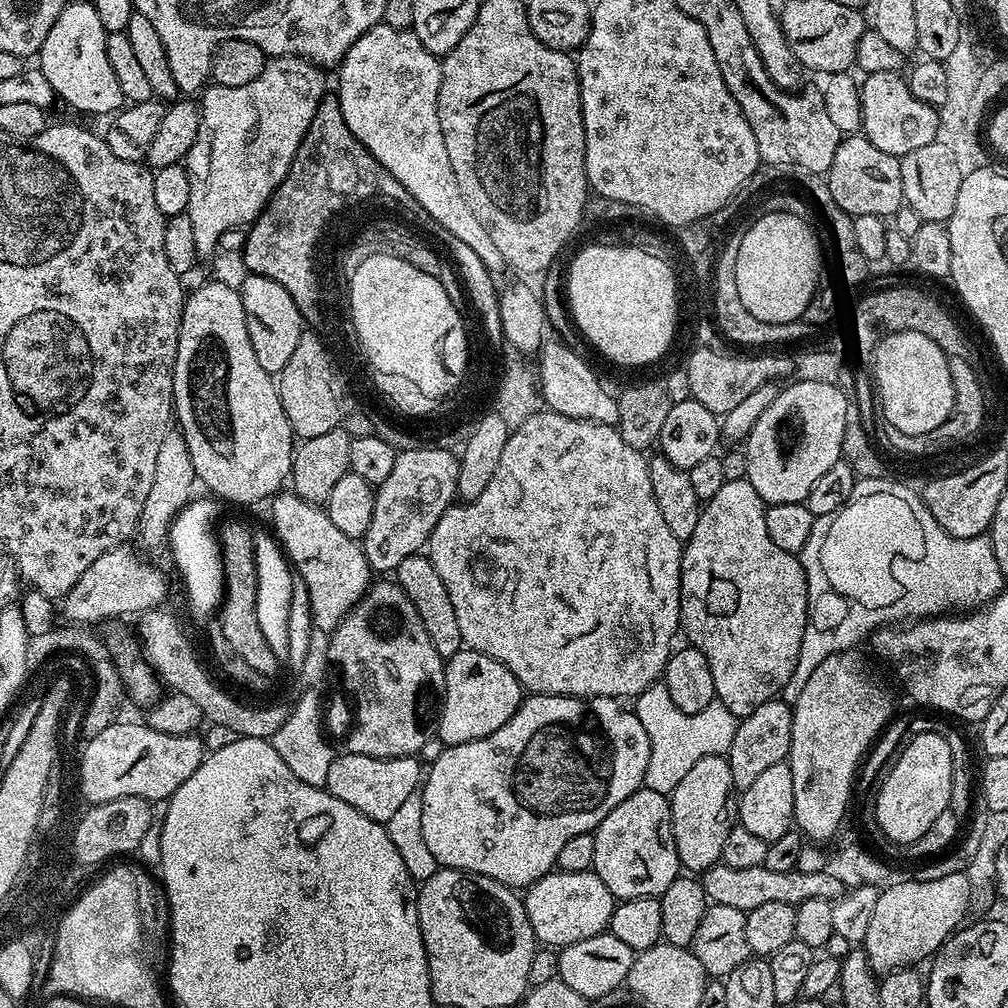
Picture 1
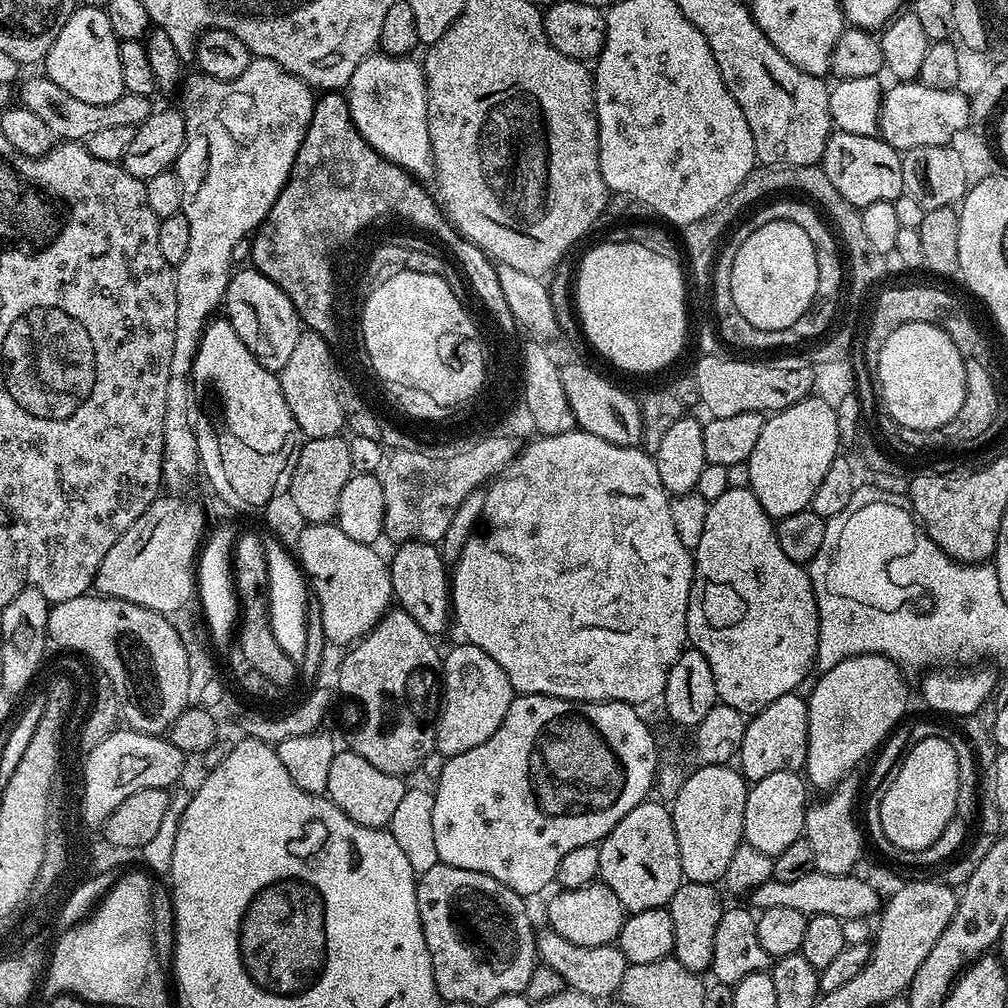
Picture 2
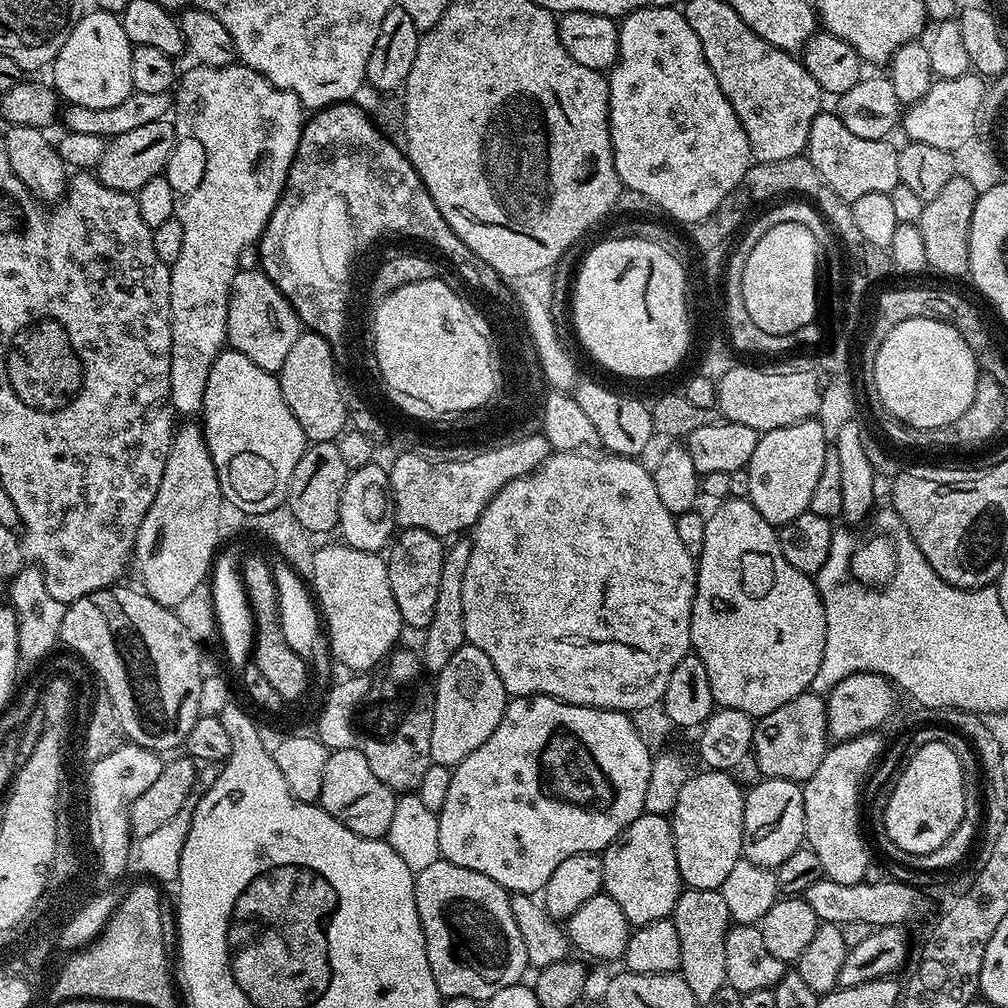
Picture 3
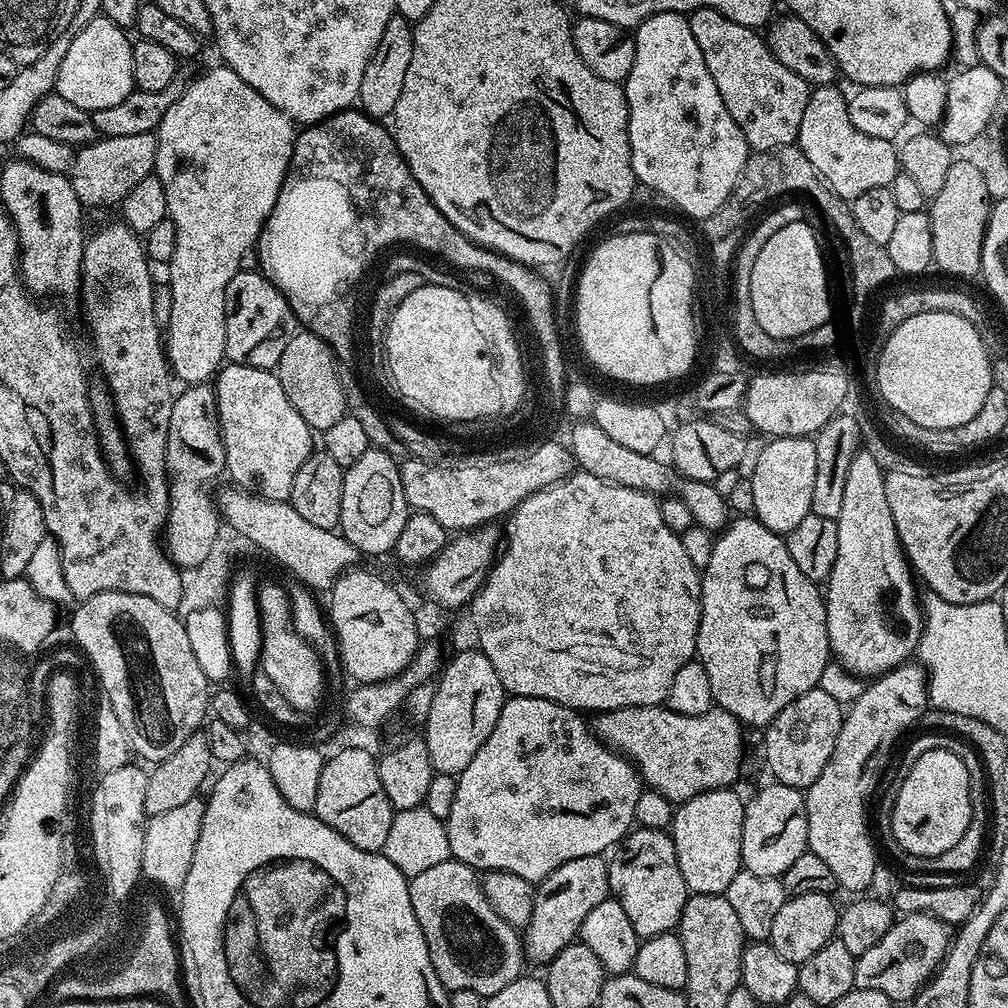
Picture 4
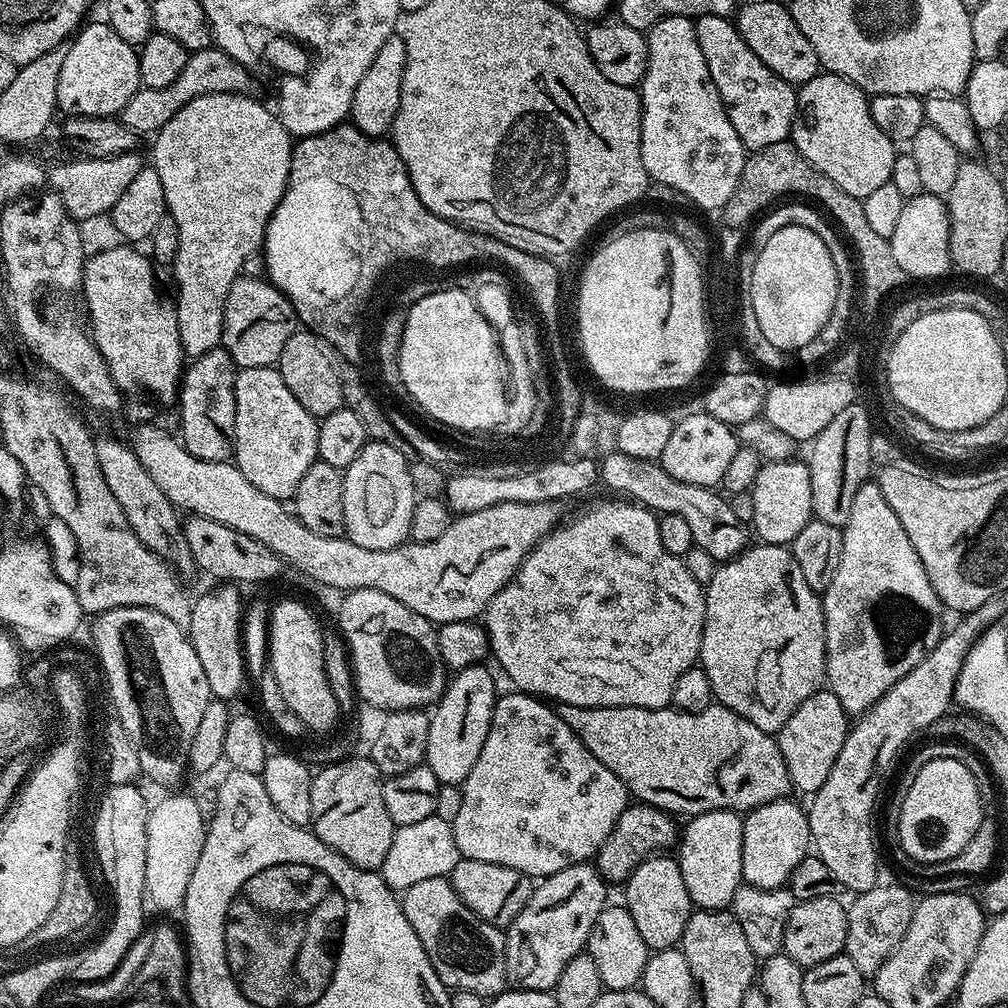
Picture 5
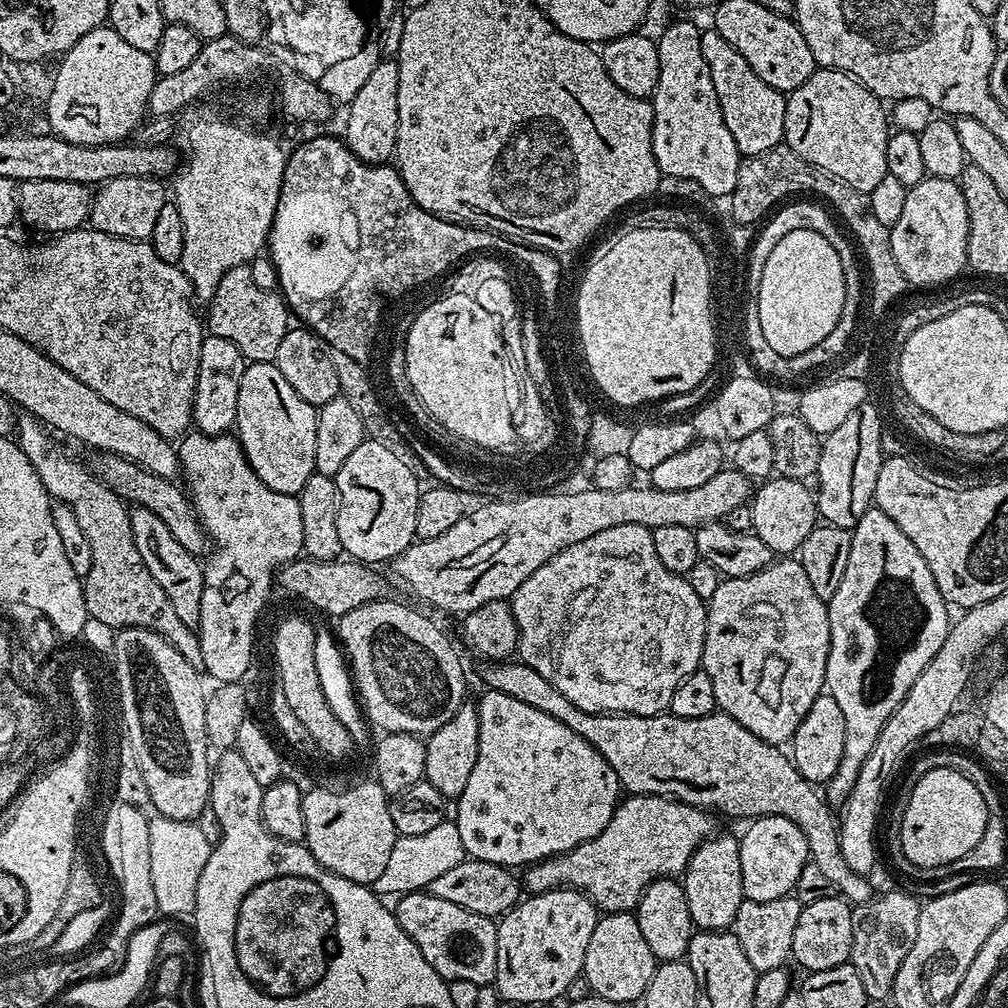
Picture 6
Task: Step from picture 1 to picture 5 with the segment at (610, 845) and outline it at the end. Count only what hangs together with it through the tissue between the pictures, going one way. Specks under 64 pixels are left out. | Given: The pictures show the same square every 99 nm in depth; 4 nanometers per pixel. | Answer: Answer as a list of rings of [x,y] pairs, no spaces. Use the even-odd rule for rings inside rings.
[[[653,854],[646,857],[622,884],[622,903],[630,918],[634,918],[634,926],[638,926],[642,942],[646,942],[652,952],[677,947],[686,930],[686,922],[694,911],[690,890],[686,890],[686,882],[682,882],[679,859],[675,855],[668,855],[672,854]]]

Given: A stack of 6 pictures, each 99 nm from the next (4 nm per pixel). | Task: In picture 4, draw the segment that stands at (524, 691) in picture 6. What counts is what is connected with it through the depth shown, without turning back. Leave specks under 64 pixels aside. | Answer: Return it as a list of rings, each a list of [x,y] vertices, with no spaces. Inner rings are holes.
[[[630,706],[629,708],[619,708],[618,710],[610,710],[609,712],[595,713],[595,715],[591,717],[590,727],[603,744],[612,749],[613,752],[620,753],[625,760],[630,760],[635,764],[637,772],[640,773],[641,781],[643,781],[651,791],[660,792],[665,799],[671,802],[683,802],[703,792],[714,790],[715,788],[727,788],[735,785],[735,780],[740,776],[740,767],[744,764],[745,729],[742,727],[740,721],[734,718],[734,714],[730,714],[724,708],[713,706],[706,714],[687,716],[686,714],[678,714],[674,709],[667,706]]]

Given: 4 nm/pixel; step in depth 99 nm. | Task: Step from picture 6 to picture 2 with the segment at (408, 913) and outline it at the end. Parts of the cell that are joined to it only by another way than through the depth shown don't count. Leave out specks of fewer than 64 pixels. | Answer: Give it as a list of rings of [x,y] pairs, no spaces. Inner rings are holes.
[[[438,863],[430,870],[419,873],[416,881],[418,914],[430,950],[434,982],[441,1001],[470,1002],[486,1006],[503,996],[524,994],[528,991],[530,974],[538,967],[536,954],[537,929],[532,928],[525,897],[502,886],[486,874],[462,870],[458,866]]]

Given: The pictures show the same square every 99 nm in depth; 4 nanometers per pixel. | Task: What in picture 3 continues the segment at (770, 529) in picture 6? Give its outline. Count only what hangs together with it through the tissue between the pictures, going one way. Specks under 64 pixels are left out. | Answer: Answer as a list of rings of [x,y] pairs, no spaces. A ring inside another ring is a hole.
[[[818,419],[803,420],[790,426],[775,428],[759,437],[747,470],[750,474],[750,492],[747,499],[773,526],[788,524],[798,514],[808,511],[814,486],[822,475],[822,466],[830,455],[830,436],[824,432]]]

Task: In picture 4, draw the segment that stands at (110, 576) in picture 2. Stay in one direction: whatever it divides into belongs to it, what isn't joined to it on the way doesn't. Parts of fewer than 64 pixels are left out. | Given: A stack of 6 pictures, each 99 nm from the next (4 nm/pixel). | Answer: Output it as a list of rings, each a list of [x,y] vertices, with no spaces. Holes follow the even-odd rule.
[[[211,383],[190,384],[183,390],[185,392],[181,396],[179,393],[173,399],[170,430],[166,434],[167,475],[170,477],[170,483],[168,485],[168,518],[162,532],[166,551],[176,563],[176,567],[181,570],[198,566],[210,554],[214,538],[222,523],[214,492],[212,496],[212,480],[218,479],[219,476],[223,477],[226,472],[226,450],[224,449],[224,436],[220,432],[220,415],[215,387]]]

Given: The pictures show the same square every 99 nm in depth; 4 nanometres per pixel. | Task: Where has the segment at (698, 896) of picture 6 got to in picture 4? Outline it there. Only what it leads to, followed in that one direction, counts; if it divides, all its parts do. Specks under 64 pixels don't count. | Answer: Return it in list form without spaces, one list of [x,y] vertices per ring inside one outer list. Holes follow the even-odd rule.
[[[731,787],[727,788],[715,788],[709,792],[703,792],[698,794],[694,798],[683,801],[673,811],[671,823],[670,823],[670,835],[674,842],[674,850],[676,851],[676,857],[678,858],[678,870],[682,870],[682,878],[686,882],[689,893],[692,894],[724,894],[727,893],[730,882],[734,882],[734,878],[742,871],[742,822],[744,821],[744,805],[745,801],[740,800],[740,796]]]

